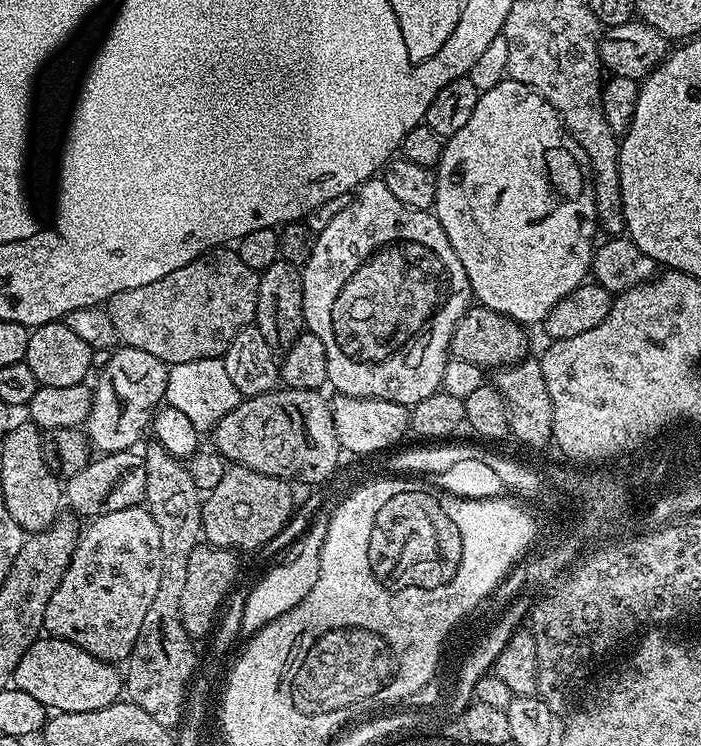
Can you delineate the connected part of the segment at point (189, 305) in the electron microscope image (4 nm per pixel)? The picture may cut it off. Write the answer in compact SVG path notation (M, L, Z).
M221 246L158 282L114 294L106 307L117 337L127 347L146 350L164 364L220 358L235 335L255 321L259 280L258 273L242 262L239 251Z

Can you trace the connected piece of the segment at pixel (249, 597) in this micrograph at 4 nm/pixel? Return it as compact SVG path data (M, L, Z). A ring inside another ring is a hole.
M317 514L312 517L305 534L298 542L299 550L296 556L270 569L258 584L246 595L244 616L241 622L241 635L251 638L265 628L270 622L277 620L282 614L288 613L298 603L302 602L318 580L318 570L321 562L322 542L325 541L325 530L328 528L327 517Z

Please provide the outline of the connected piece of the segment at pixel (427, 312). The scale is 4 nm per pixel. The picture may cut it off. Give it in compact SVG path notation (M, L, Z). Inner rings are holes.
M371 178L356 188L348 204L338 214L334 214L330 226L322 230L312 241L312 253L302 266L304 289L302 290L302 306L307 331L322 338L322 346L326 346L328 359L328 384L336 387L335 391L342 396L354 398L378 398L411 406L422 402L422 398L430 398L430 394L441 391L442 374L450 359L452 335L456 333L458 322L473 307L474 297L470 278L466 278L466 270L462 262L458 262L458 254L450 246L450 238L446 238L446 230L438 222L431 211L406 206L406 202L398 202L393 192L386 187L383 179ZM382 242L390 242L396 248L404 244L406 254L414 252L414 258L398 258L394 260L394 268L384 278L376 280L376 310L372 310L372 324L366 326L366 332L350 334L348 338L332 328L330 308L346 274L350 274L356 264Z

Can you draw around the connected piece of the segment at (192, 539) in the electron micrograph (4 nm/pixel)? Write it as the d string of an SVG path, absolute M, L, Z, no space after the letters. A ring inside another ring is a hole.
M149 441L142 455L146 466L146 490L144 502L160 527L162 538L162 582L158 582L158 594L150 602L150 611L142 621L142 630L134 650L126 661L126 696L137 704L154 722L172 730L184 720L184 703L190 697L190 685L197 675L196 648L193 637L186 634L182 622L182 589L186 587L186 566L190 554L202 544L201 491L192 480L187 465L172 456L160 443Z

